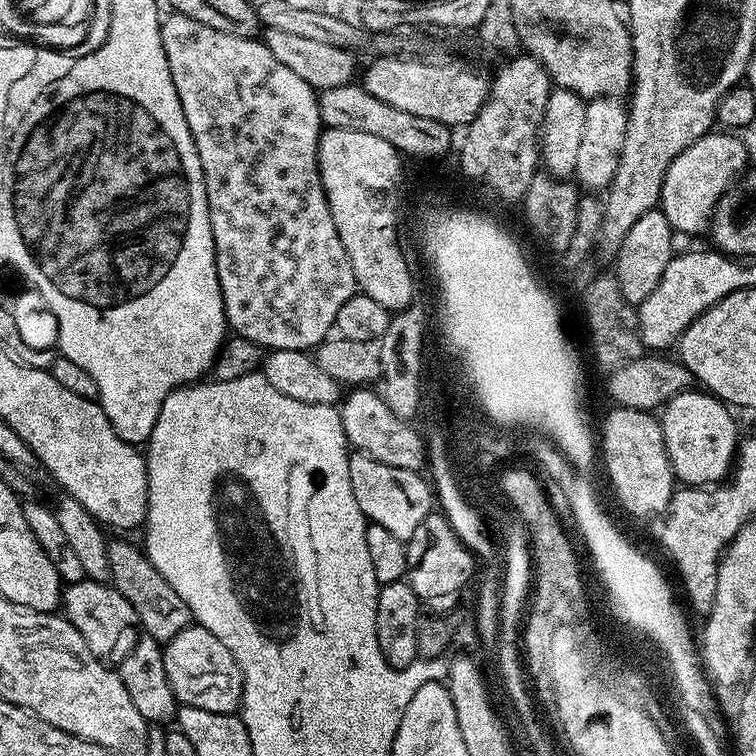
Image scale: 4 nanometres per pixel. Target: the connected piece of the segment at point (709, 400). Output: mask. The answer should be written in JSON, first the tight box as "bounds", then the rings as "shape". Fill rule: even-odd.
{"bounds":[660,390,738,486],"shape":[[[689,390],[663,405],[660,425],[672,475],[684,486],[716,486],[731,473],[738,451],[738,435],[732,416],[721,401],[704,390]]]}

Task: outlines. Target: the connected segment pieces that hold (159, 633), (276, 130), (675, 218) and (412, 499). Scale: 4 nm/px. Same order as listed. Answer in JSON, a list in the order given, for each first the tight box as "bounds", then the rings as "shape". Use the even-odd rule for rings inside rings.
[{"bounds":[108,539,193,642],"shape":[[[113,539],[108,545],[110,554],[110,583],[112,587],[134,606],[136,624],[142,629],[143,635],[161,642],[174,638],[174,634],[182,634],[193,623],[192,611],[182,598],[178,598],[178,590],[158,574],[158,570],[148,561],[147,555],[139,547],[136,548],[128,540]]]},{"bounds":[158,14,358,352],"shape":[[[168,14],[168,17],[166,17],[166,18],[165,18],[165,20],[164,20],[164,17],[163,17],[163,20],[162,20],[162,23],[161,23],[161,24],[160,24],[160,25],[159,25],[159,28],[158,28],[158,30],[159,30],[159,32],[160,32],[160,33],[161,33],[161,34],[162,34],[162,46],[163,46],[163,47],[164,47],[164,62],[165,62],[165,64],[168,64],[168,65],[169,65],[169,66],[170,66],[170,78],[171,78],[171,79],[172,79],[172,85],[173,85],[173,86],[174,86],[174,90],[178,90],[178,102],[182,102],[182,114],[186,114],[186,126],[190,126],[190,134],[191,134],[191,135],[192,135],[192,137],[193,137],[193,138],[194,138],[194,146],[195,146],[195,147],[196,147],[196,149],[197,149],[197,150],[198,150],[198,158],[199,158],[199,159],[200,159],[200,161],[201,161],[201,162],[202,162],[202,170],[203,170],[203,171],[204,171],[204,181],[205,181],[205,182],[206,182],[206,198],[207,198],[207,199],[208,199],[208,213],[209,213],[209,214],[210,214],[210,230],[211,230],[211,231],[212,231],[212,237],[213,237],[213,238],[214,238],[214,250],[215,250],[215,251],[216,251],[216,273],[217,273],[217,274],[218,274],[218,282],[219,282],[219,283],[220,283],[220,289],[221,289],[221,290],[222,290],[222,298],[223,298],[223,299],[224,299],[224,318],[225,318],[225,321],[226,321],[226,324],[227,324],[227,327],[228,327],[228,328],[229,328],[229,329],[231,329],[231,331],[232,331],[232,332],[233,332],[233,333],[235,333],[235,335],[238,335],[238,336],[241,336],[241,337],[242,337],[242,338],[250,338],[250,342],[254,342],[254,343],[255,343],[255,344],[257,344],[257,346],[258,346],[258,347],[259,347],[259,348],[261,348],[261,349],[262,349],[262,350],[271,350],[271,351],[274,351],[274,352],[277,352],[277,351],[278,351],[278,350],[298,350],[298,351],[299,351],[299,352],[308,352],[308,351],[309,351],[309,350],[315,350],[315,349],[317,349],[317,348],[319,348],[319,347],[320,347],[320,345],[321,345],[321,344],[323,344],[323,343],[324,343],[324,341],[325,341],[325,340],[327,340],[327,339],[329,339],[329,336],[330,336],[330,333],[331,333],[331,332],[332,332],[332,331],[333,331],[333,328],[334,328],[334,325],[335,325],[335,323],[336,323],[336,319],[337,319],[337,318],[338,318],[338,310],[342,310],[342,306],[343,306],[343,304],[344,304],[344,303],[345,303],[345,302],[347,302],[347,300],[348,300],[348,299],[349,299],[349,298],[350,298],[350,297],[352,297],[352,296],[354,296],[354,295],[357,295],[357,292],[358,292],[358,289],[357,289],[357,286],[356,286],[356,279],[355,279],[355,278],[354,278],[354,270],[353,270],[353,269],[352,269],[352,267],[351,267],[351,266],[350,266],[350,258],[349,258],[349,257],[348,257],[348,255],[347,255],[347,254],[346,254],[346,250],[345,250],[345,249],[344,249],[344,247],[343,247],[343,246],[342,246],[342,238],[338,238],[338,226],[334,226],[334,218],[333,218],[333,217],[332,217],[332,215],[331,215],[331,214],[330,214],[330,206],[329,206],[329,205],[328,205],[328,199],[327,199],[327,198],[326,198],[326,194],[325,194],[325,193],[324,193],[324,187],[323,187],[323,186],[322,186],[322,178],[321,178],[321,177],[320,177],[320,167],[319,167],[319,166],[318,166],[318,142],[319,142],[319,141],[320,141],[320,134],[321,134],[321,131],[322,131],[322,125],[321,125],[321,123],[320,123],[320,115],[319,115],[319,114],[318,114],[318,102],[317,102],[317,101],[316,101],[316,98],[317,98],[317,95],[318,95],[318,92],[317,92],[317,89],[314,89],[314,88],[311,88],[311,86],[310,86],[310,85],[309,85],[309,84],[307,84],[307,83],[306,83],[306,82],[302,82],[302,78],[298,78],[298,74],[294,74],[294,70],[290,70],[290,69],[288,69],[288,68],[287,68],[287,66],[282,66],[282,62],[278,62],[278,58],[274,58],[274,54],[270,54],[270,50],[269,50],[269,49],[268,49],[268,48],[267,48],[267,46],[265,46],[265,45],[264,45],[264,43],[262,43],[262,42],[261,42],[261,41],[260,41],[260,40],[259,40],[259,39],[256,39],[256,38],[253,38],[253,39],[248,39],[248,38],[246,38],[246,37],[236,37],[236,36],[235,36],[235,35],[234,35],[234,34],[226,34],[226,33],[222,33],[222,32],[219,32],[219,31],[218,31],[218,30],[210,30],[210,26],[202,26],[202,22],[194,22],[194,18],[186,18],[186,17],[185,17],[185,16],[182,16],[182,15],[179,15],[179,14]]]},{"bounds":[658,130,748,234],"shape":[[[724,130],[710,131],[686,146],[686,150],[682,150],[682,154],[670,162],[660,191],[658,207],[666,214],[672,229],[691,234],[707,233],[716,203],[733,187],[734,181],[745,171],[748,163],[741,137]]]},{"bounds":[348,451,434,541],"shape":[[[353,451],[349,455],[348,461],[350,462],[350,490],[354,490],[354,498],[358,501],[358,510],[362,510],[364,519],[390,530],[390,534],[394,534],[394,538],[408,541],[414,534],[414,530],[418,530],[418,526],[422,526],[424,519],[434,510],[433,485],[427,479],[424,481],[420,472],[398,470],[398,466],[386,466],[386,462],[378,462],[357,451]]]}]

